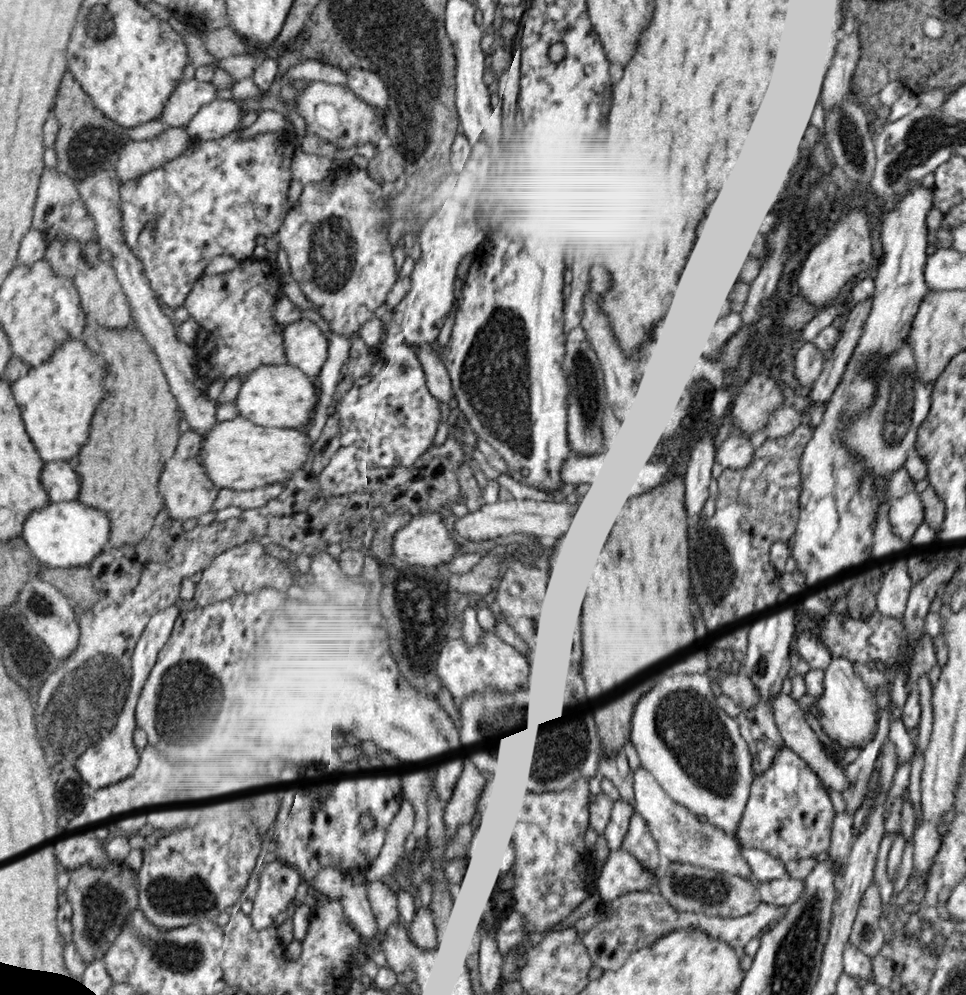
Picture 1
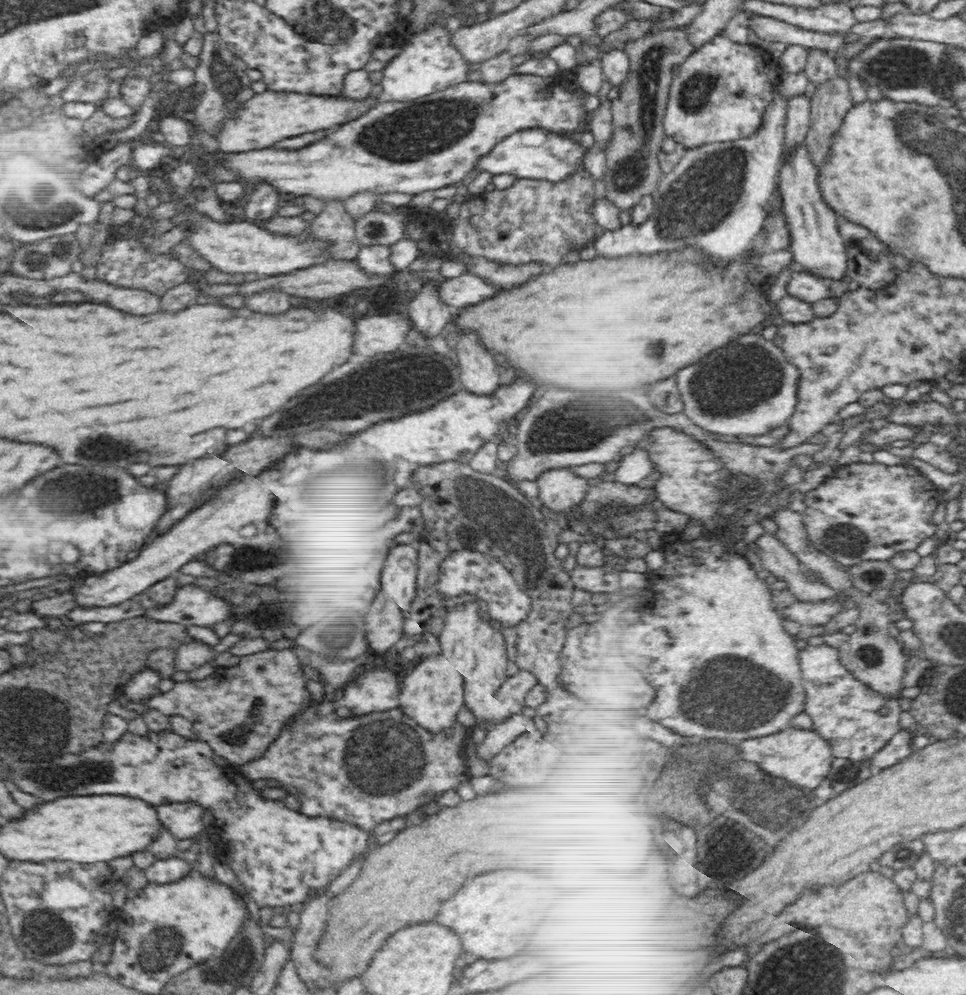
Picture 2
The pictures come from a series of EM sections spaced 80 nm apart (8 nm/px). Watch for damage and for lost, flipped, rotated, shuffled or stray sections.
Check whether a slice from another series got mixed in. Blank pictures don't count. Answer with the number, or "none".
none

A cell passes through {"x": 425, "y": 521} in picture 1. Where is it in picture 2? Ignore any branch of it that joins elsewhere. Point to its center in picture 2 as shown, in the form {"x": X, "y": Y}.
{"x": 559, "y": 491}

